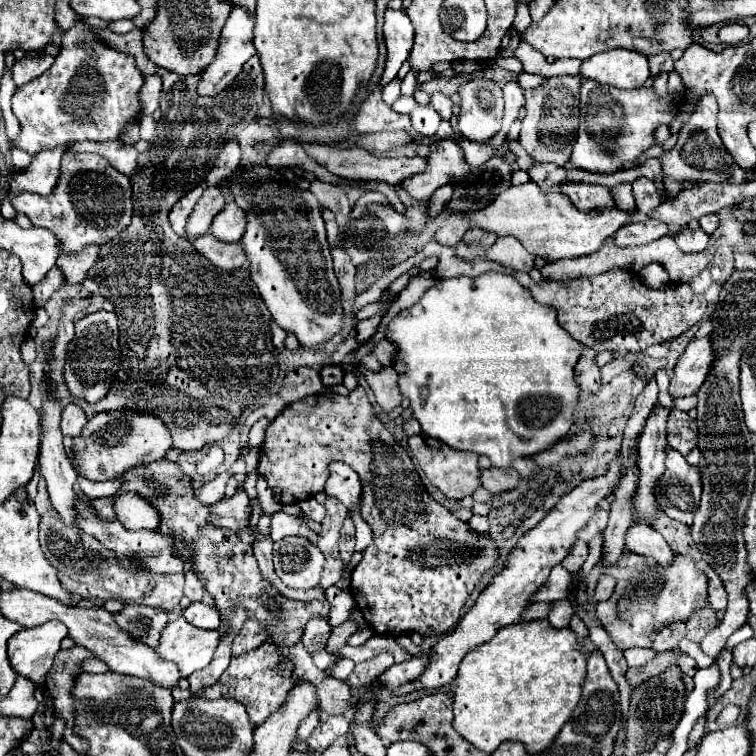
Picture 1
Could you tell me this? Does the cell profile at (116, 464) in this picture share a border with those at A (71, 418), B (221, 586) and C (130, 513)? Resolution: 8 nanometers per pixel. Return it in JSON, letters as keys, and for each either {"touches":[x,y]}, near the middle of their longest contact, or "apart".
{"A":{"touches":[81,431]},"B":{"touches":[139,465]},"C":"apart"}

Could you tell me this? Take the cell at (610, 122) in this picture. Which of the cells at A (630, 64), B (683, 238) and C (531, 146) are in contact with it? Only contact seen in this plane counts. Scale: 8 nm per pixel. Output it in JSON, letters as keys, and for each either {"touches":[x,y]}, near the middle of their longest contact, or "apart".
{"A":{"touches":[612,84]},"B":"apart","C":{"touches":[579,121]}}

